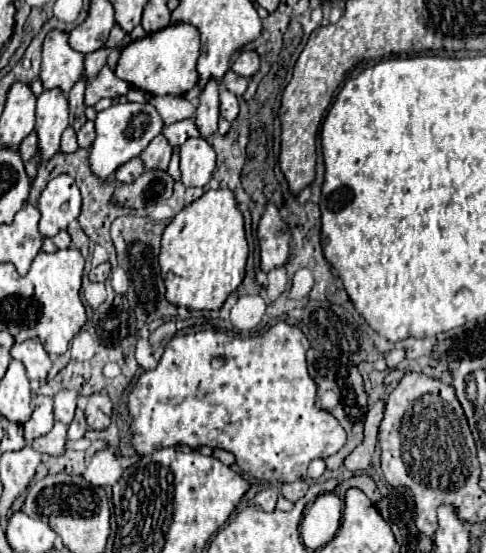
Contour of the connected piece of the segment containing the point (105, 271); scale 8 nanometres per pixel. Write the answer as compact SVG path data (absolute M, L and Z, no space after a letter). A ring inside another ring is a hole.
M104 262L104 264L96 266L96 268L92 268L92 272L90 272L92 282L106 282L108 276L110 276L110 262Z

